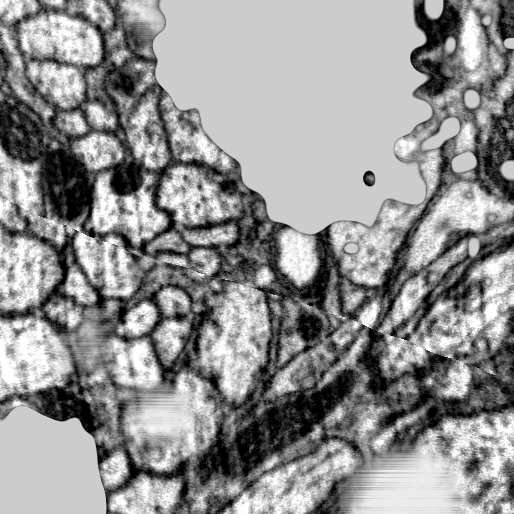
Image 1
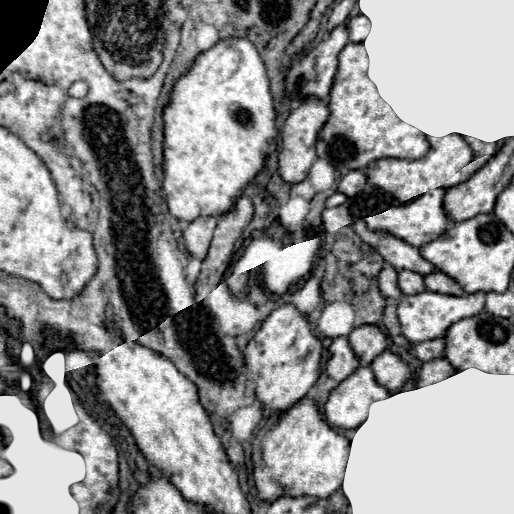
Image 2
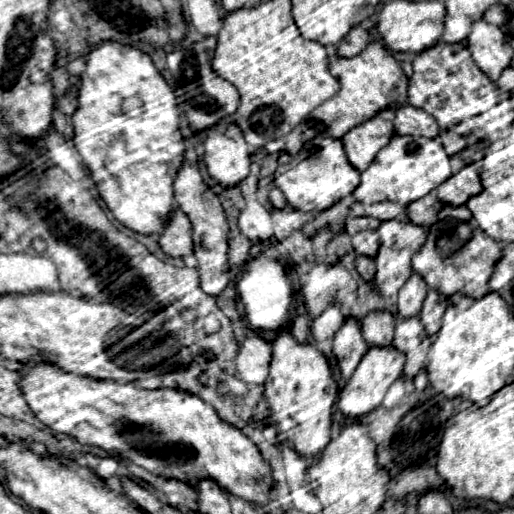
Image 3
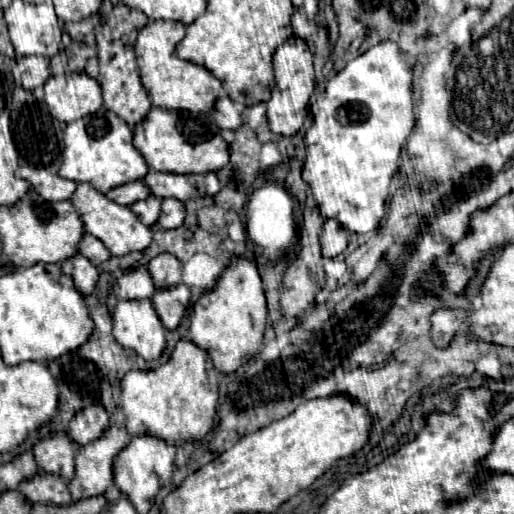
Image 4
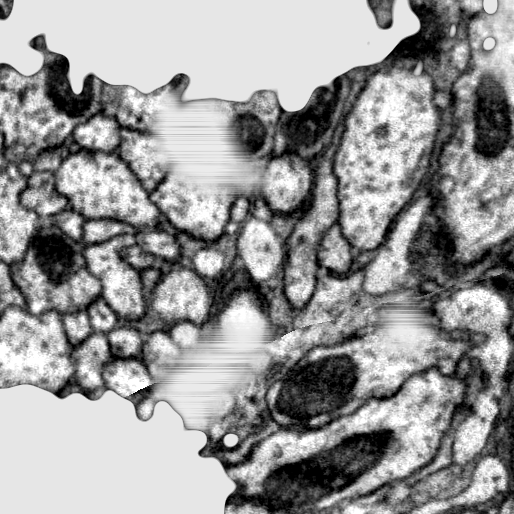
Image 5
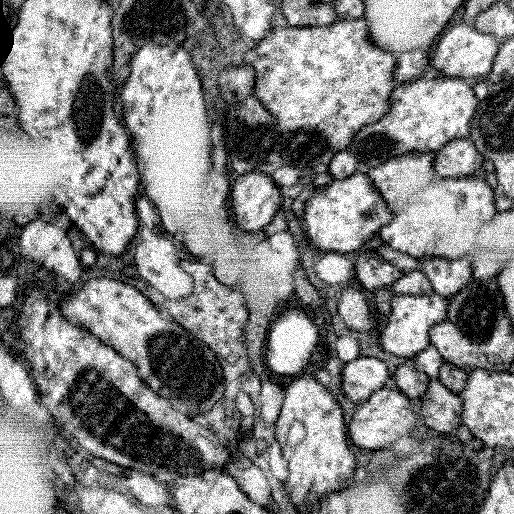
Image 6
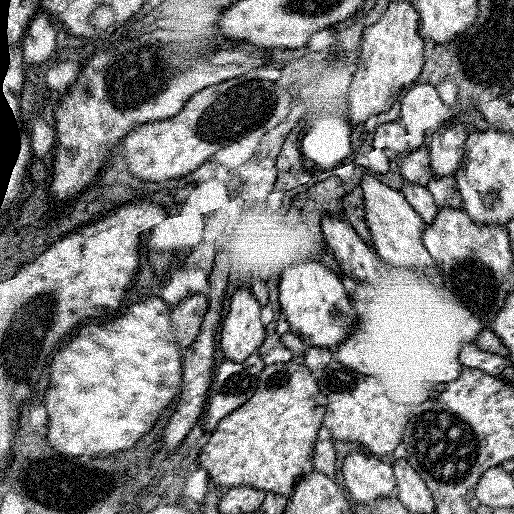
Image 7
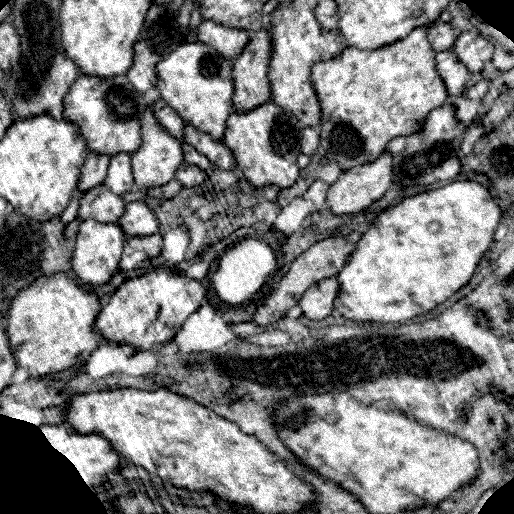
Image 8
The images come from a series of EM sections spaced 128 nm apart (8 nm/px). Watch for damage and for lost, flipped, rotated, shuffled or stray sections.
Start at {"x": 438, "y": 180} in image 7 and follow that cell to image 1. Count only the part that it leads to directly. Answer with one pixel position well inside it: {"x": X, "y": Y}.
{"x": 58, "y": 309}

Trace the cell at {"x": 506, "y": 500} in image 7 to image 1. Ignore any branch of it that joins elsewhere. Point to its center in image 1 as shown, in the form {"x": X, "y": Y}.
{"x": 61, "y": 84}

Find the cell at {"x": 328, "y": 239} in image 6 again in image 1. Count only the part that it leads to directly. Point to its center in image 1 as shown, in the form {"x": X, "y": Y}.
{"x": 195, "y": 197}

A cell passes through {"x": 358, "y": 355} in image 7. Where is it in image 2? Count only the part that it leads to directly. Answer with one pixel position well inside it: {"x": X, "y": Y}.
{"x": 480, "y": 195}

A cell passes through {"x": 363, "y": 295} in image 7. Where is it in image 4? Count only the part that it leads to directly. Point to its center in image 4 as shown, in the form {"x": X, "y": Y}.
{"x": 120, "y": 232}

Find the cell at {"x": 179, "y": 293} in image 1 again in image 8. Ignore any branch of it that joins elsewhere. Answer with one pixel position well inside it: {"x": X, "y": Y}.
{"x": 138, "y": 220}

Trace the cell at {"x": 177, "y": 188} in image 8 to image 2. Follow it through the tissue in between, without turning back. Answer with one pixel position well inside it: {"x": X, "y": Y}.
{"x": 391, "y": 318}

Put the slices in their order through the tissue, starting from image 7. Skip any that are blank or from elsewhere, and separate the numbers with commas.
7, 6, 5, 3, 8, 2, 4, 1

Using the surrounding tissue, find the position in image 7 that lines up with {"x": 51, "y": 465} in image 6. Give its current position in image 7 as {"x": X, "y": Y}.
{"x": 119, "y": 3}

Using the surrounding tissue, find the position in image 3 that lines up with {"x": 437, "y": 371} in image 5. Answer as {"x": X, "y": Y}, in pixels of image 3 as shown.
{"x": 29, "y": 341}

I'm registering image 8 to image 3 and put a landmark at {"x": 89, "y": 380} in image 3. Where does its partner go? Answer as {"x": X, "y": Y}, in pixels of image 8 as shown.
{"x": 297, "y": 461}

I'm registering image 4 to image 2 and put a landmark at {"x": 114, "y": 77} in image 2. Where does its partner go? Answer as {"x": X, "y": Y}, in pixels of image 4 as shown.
{"x": 488, "y": 130}

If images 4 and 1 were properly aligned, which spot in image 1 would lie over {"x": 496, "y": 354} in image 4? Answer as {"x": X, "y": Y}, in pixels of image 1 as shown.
{"x": 490, "y": 392}

